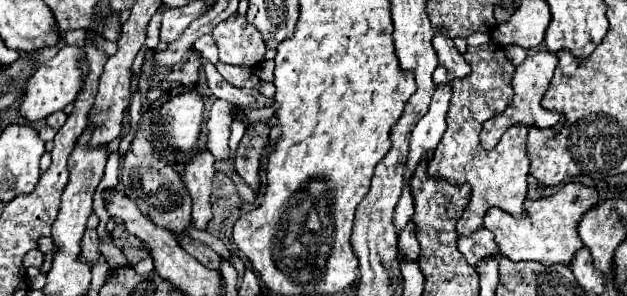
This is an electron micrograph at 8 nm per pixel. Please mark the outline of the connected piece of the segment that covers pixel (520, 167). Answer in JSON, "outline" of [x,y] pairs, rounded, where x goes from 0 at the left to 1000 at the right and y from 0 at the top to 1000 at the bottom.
{"outline":[[[746,159],[740,199],[753,226],[753,247],[743,267],[727,267],[721,280],[718,375],[711,389],[715,436],[711,436],[699,503],[692,510],[689,537],[683,544],[683,598],[715,605],[715,618],[724,618],[724,625],[746,618],[753,632],[753,672],[750,672],[746,699],[740,706],[737,740],[730,740],[730,760],[727,760],[730,794],[753,794],[759,774],[769,767],[772,726],[775,726],[775,713],[781,699],[794,699],[794,706],[801,706],[801,713],[807,713],[807,720],[813,720],[820,733],[829,733],[836,720],[839,598],[842,598],[842,530],[839,530],[839,449],[842,443],[836,429],[813,429],[807,443],[807,456],[797,470],[797,483],[785,510],[772,510],[766,497],[762,456],[769,443],[769,416],[778,409],[791,382],[804,382],[804,368],[817,348],[817,247],[820,247],[820,220],[807,199],[804,166],[797,166],[797,159],[781,159],[781,166]]]}

